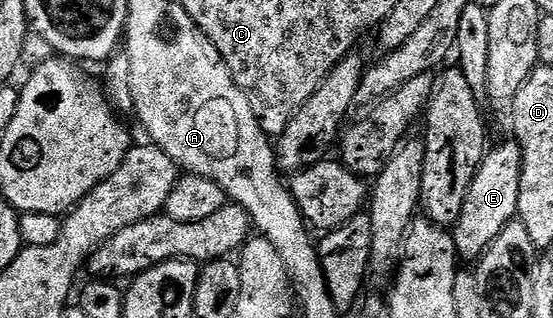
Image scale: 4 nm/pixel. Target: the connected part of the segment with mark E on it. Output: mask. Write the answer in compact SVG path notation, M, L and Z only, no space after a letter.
M508 140L501 146L493 145L485 153L482 164L476 170L474 180L470 184L470 192L466 192L466 204L462 204L462 216L458 216L455 226L451 227L450 233L456 245L457 255L464 258L468 264L475 263L498 240L498 232L506 228L518 215L518 188L522 184L522 152L515 140Z

